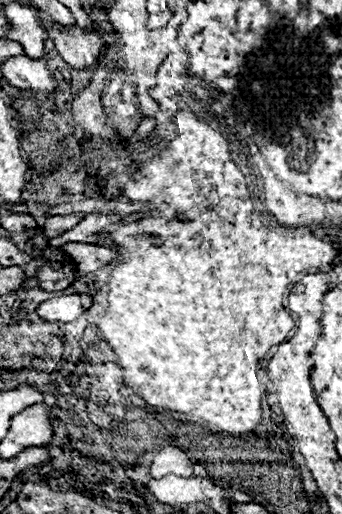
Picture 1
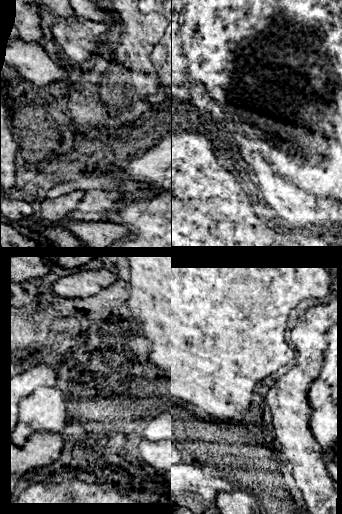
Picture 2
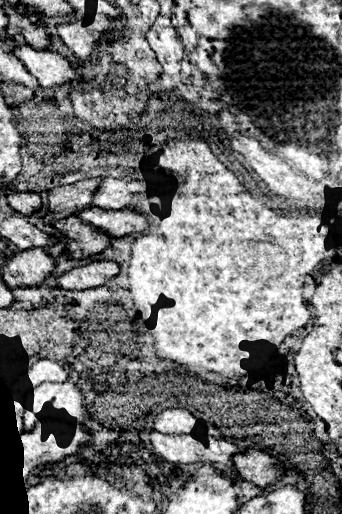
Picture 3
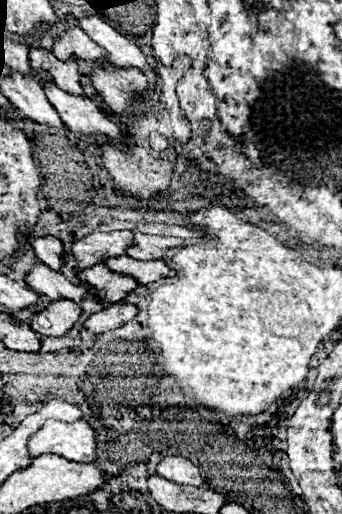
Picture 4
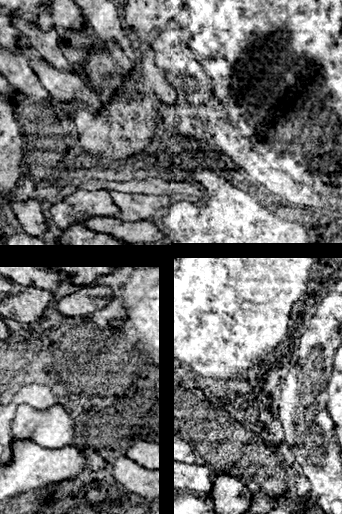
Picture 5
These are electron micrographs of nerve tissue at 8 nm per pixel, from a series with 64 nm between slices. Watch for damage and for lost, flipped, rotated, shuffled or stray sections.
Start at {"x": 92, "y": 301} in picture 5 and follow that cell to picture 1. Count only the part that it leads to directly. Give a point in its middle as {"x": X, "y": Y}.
{"x": 66, "y": 309}

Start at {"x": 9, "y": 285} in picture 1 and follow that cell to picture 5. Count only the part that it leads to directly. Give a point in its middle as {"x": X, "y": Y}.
{"x": 29, "y": 307}

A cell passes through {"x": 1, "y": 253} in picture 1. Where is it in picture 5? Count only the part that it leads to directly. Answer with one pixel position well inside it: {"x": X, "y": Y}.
{"x": 21, "y": 271}

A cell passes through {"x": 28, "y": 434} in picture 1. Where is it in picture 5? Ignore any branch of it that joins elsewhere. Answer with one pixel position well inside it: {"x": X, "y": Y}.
{"x": 52, "y": 429}

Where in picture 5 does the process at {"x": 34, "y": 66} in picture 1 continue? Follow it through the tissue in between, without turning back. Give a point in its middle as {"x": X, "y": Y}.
{"x": 66, "y": 88}

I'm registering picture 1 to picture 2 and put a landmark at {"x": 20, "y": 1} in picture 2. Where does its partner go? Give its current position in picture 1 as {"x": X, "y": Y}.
{"x": 29, "y": 20}

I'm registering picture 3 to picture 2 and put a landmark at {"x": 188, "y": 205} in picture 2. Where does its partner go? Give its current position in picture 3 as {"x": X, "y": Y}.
{"x": 191, "y": 196}

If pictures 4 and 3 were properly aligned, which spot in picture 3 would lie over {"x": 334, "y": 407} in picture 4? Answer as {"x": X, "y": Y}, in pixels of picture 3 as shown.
{"x": 339, "y": 343}

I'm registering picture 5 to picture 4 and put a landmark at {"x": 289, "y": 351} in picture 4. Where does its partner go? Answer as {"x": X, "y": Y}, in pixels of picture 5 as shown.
{"x": 267, "y": 320}

